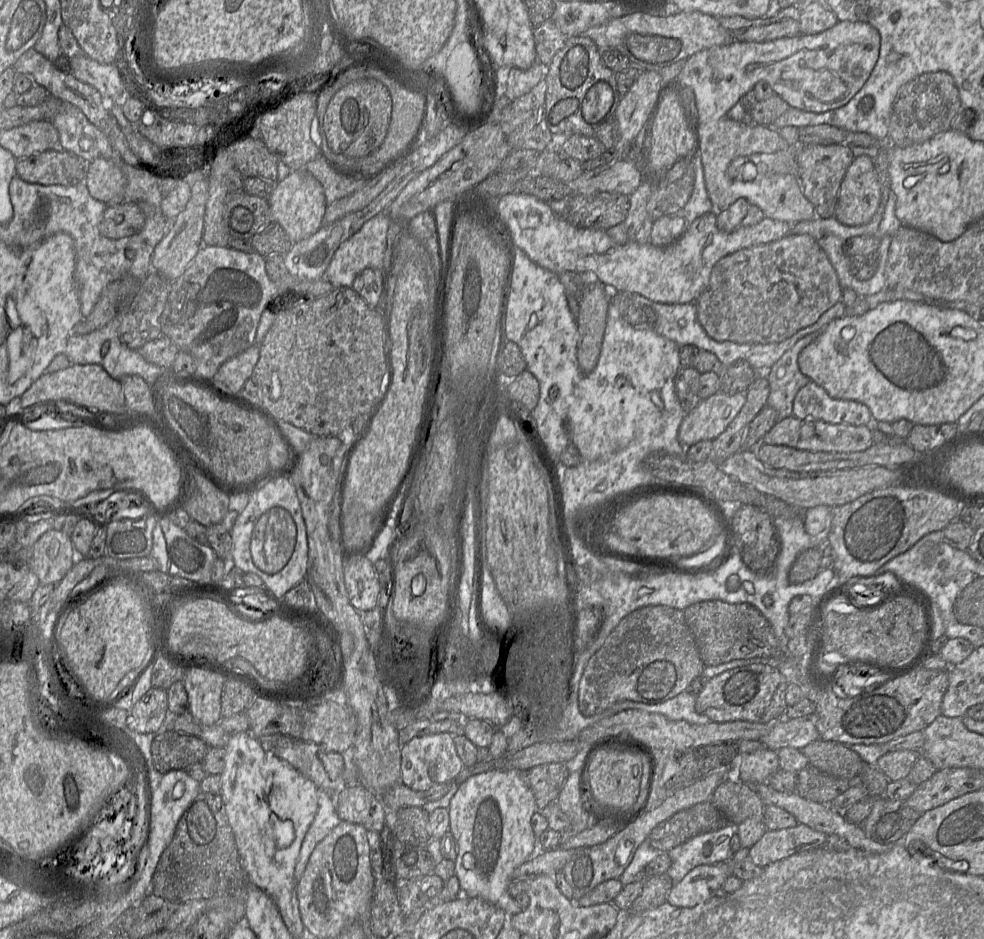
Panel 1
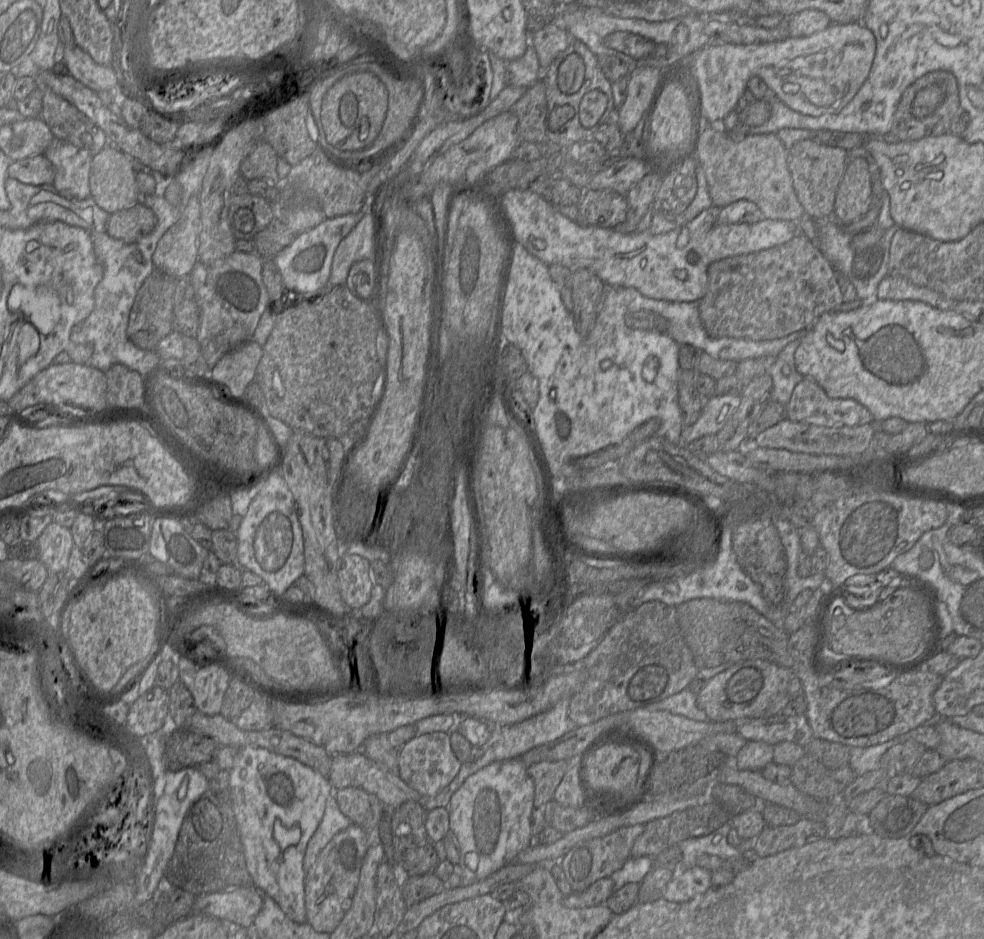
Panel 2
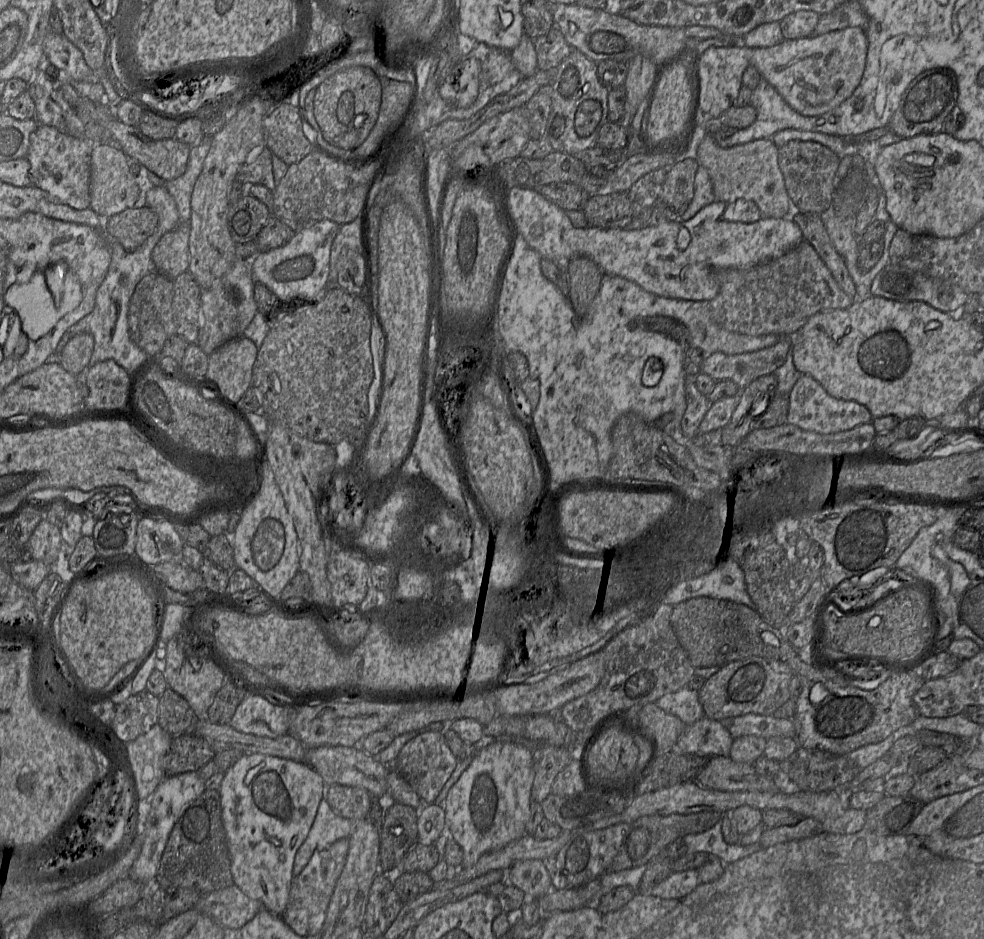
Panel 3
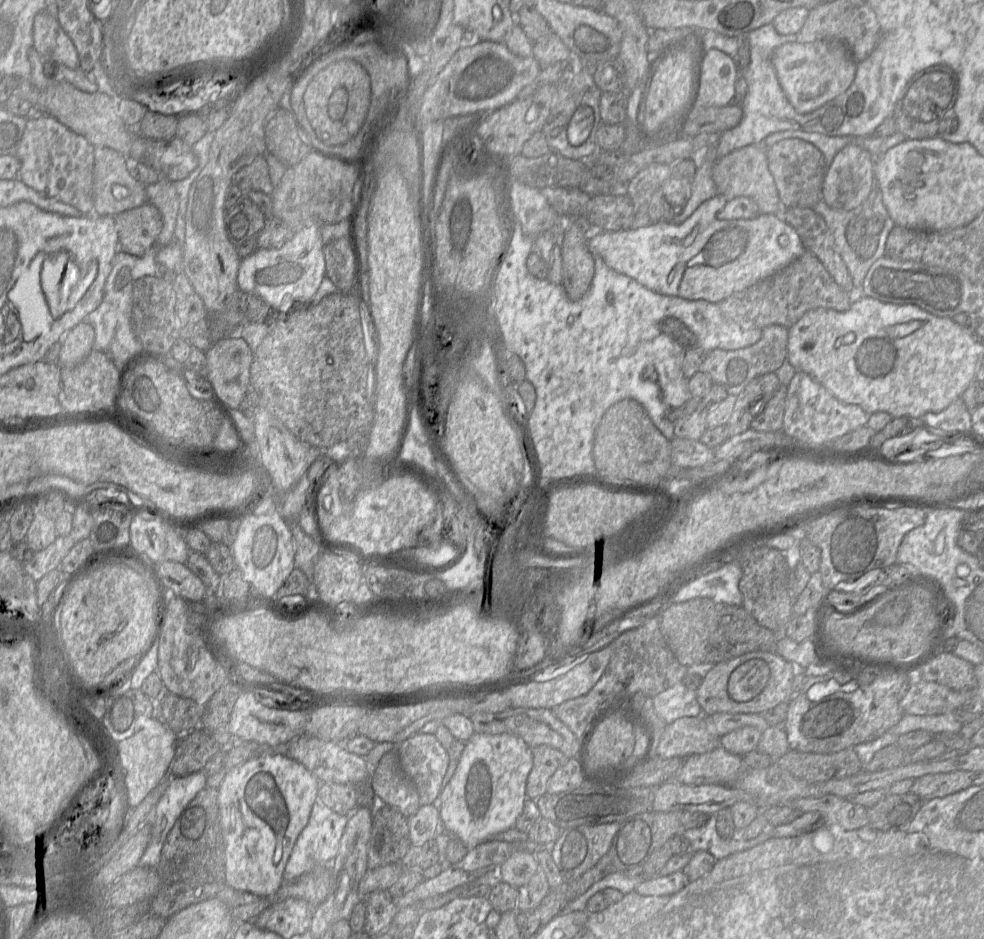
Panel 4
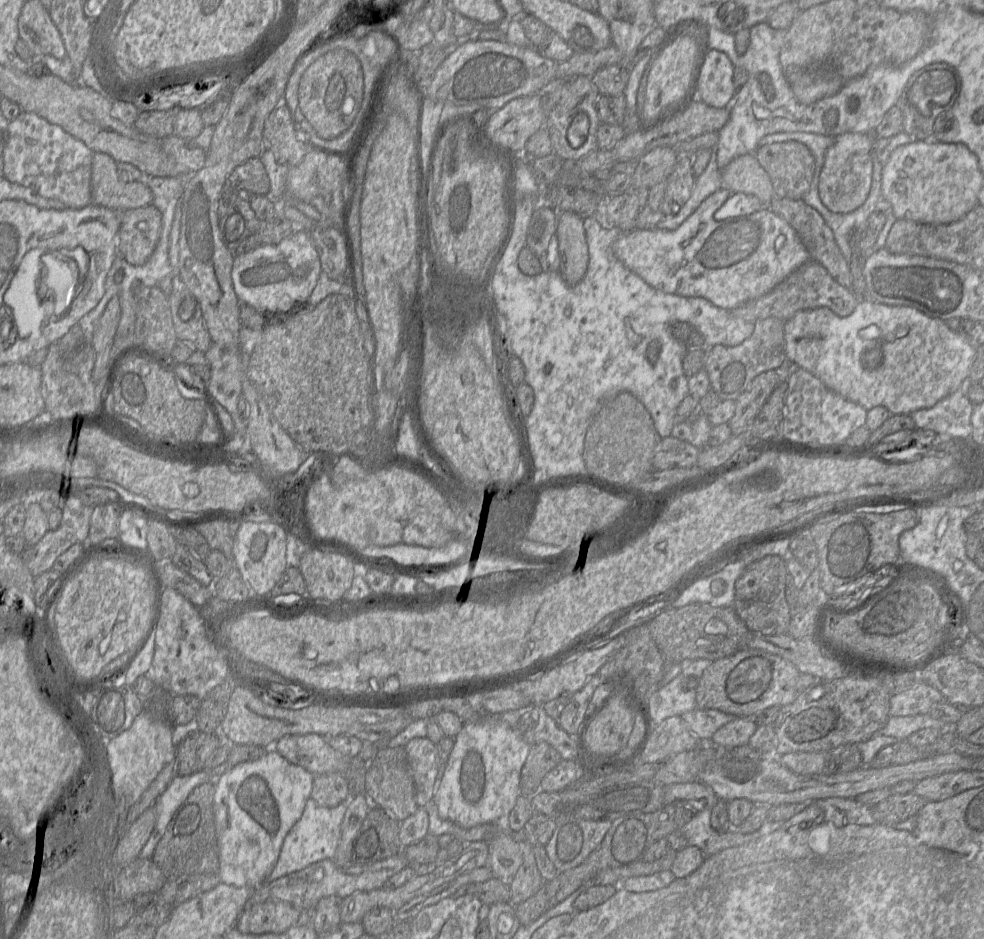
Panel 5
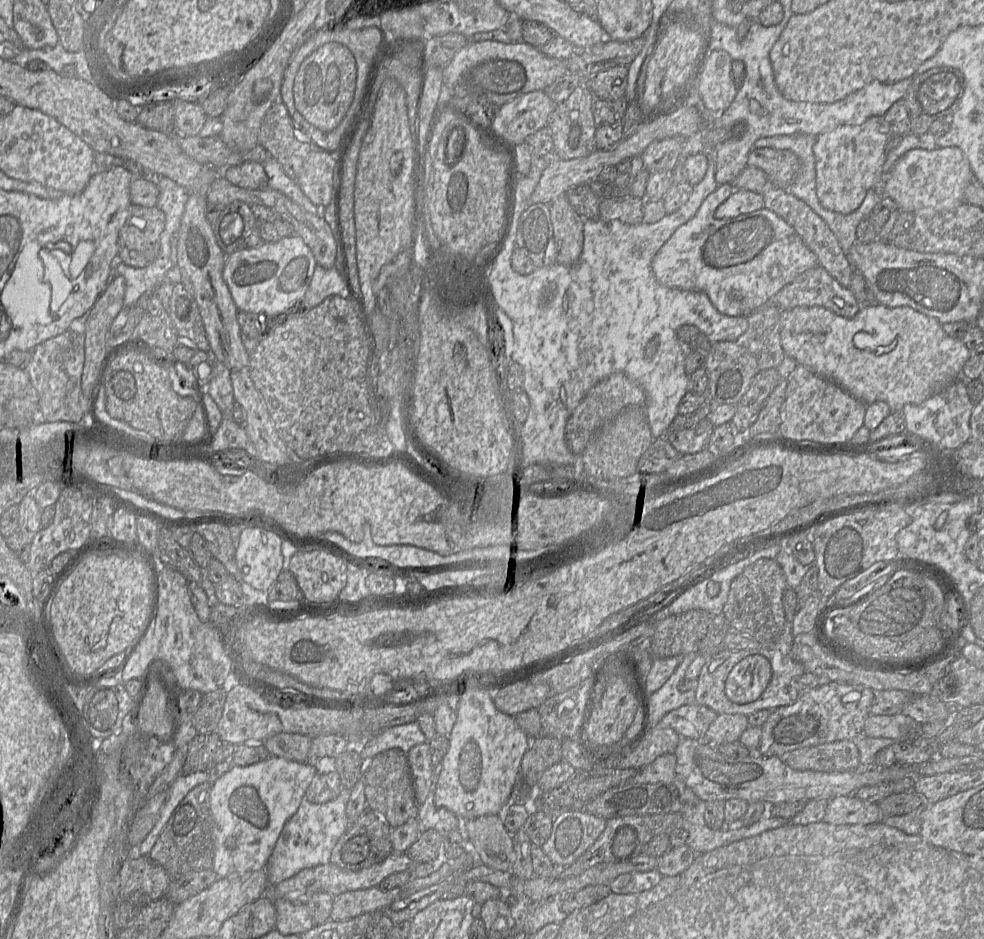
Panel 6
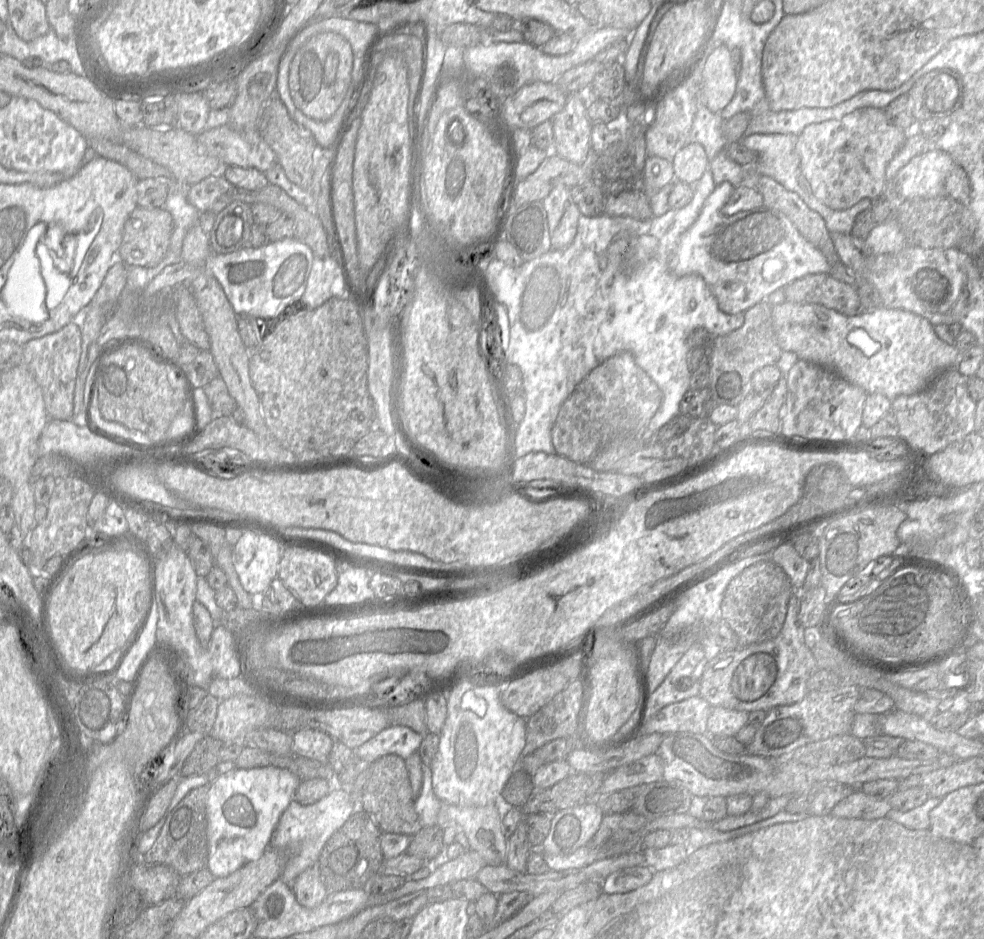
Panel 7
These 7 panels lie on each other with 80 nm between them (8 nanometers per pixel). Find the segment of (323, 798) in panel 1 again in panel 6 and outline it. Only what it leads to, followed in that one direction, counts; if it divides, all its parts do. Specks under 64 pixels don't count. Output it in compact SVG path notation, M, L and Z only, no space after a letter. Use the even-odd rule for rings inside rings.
M343 786L337 798L326 803L316 804L303 798L296 813L284 824L267 862L269 885L278 884L305 868L330 862L334 846L348 827L346 806L350 795L351 790Z

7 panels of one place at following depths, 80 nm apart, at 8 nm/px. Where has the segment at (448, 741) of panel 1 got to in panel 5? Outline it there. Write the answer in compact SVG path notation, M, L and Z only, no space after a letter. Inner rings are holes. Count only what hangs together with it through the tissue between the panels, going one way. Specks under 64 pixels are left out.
M417 737L411 739L404 749L415 785L415 800L419 807L423 807L434 796L433 788L440 765L437 746L427 737Z

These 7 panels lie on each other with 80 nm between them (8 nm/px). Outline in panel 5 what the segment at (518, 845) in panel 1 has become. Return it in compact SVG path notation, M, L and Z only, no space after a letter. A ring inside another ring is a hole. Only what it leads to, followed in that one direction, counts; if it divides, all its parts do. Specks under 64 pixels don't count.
M464 723L454 738L454 746L446 763L441 785L435 793L439 816L463 828L504 822L520 796L520 774L529 754L530 745L508 725Z

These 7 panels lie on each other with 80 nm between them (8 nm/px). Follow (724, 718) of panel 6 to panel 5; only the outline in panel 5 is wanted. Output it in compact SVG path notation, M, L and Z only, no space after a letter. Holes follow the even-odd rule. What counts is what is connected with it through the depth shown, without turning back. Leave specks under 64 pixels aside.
M736 717L719 728L711 737L710 742L726 751L737 746L747 745L757 727L749 717Z

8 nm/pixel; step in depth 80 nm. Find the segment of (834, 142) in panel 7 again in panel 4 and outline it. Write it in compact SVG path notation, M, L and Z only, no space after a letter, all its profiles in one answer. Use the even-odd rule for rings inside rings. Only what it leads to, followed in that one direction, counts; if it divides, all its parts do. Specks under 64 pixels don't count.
M849 144L833 158L823 181L823 200L834 209L850 210L859 207L869 196L873 186L874 162L864 148Z

